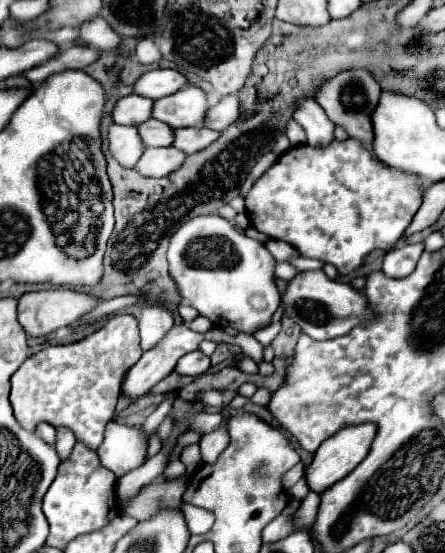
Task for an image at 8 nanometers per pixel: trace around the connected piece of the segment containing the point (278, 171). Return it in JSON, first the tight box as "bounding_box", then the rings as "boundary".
{"bounding_box":[244,137,422,275],"boundary":[[[348,137],[346,141],[332,141],[320,149],[300,145],[282,153],[282,157],[244,195],[244,201],[246,213],[258,231],[272,239],[286,241],[302,257],[332,263],[342,275],[348,275],[364,265],[370,251],[390,251],[398,245],[414,213],[422,205],[422,195],[418,193],[420,183],[422,179],[414,175],[380,165],[362,149],[360,141]]]}

